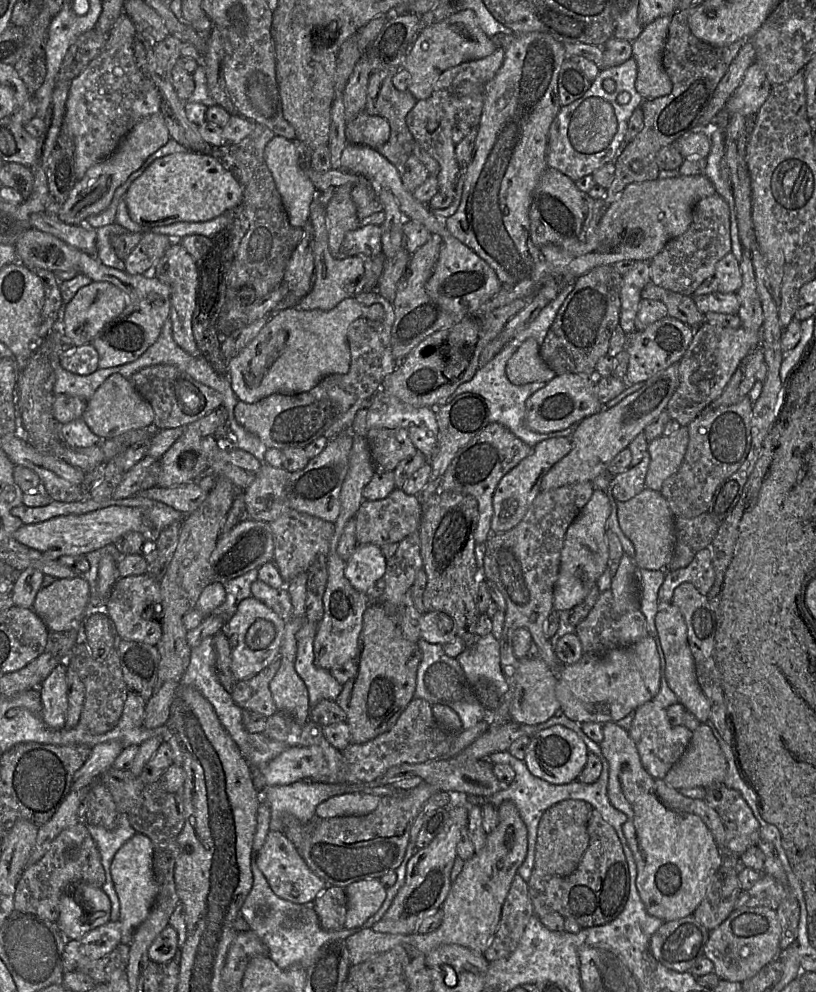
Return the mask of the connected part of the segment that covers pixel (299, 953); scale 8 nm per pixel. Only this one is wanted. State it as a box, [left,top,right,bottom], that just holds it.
[234,853,358,969]

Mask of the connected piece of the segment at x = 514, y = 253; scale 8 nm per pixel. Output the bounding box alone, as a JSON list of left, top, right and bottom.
[445,31,716,315]

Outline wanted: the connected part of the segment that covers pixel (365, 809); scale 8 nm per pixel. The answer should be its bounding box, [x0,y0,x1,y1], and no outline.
[315,793,380,818]

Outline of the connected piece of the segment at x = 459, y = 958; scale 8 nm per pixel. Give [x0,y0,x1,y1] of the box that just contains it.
[425,944,489,974]

